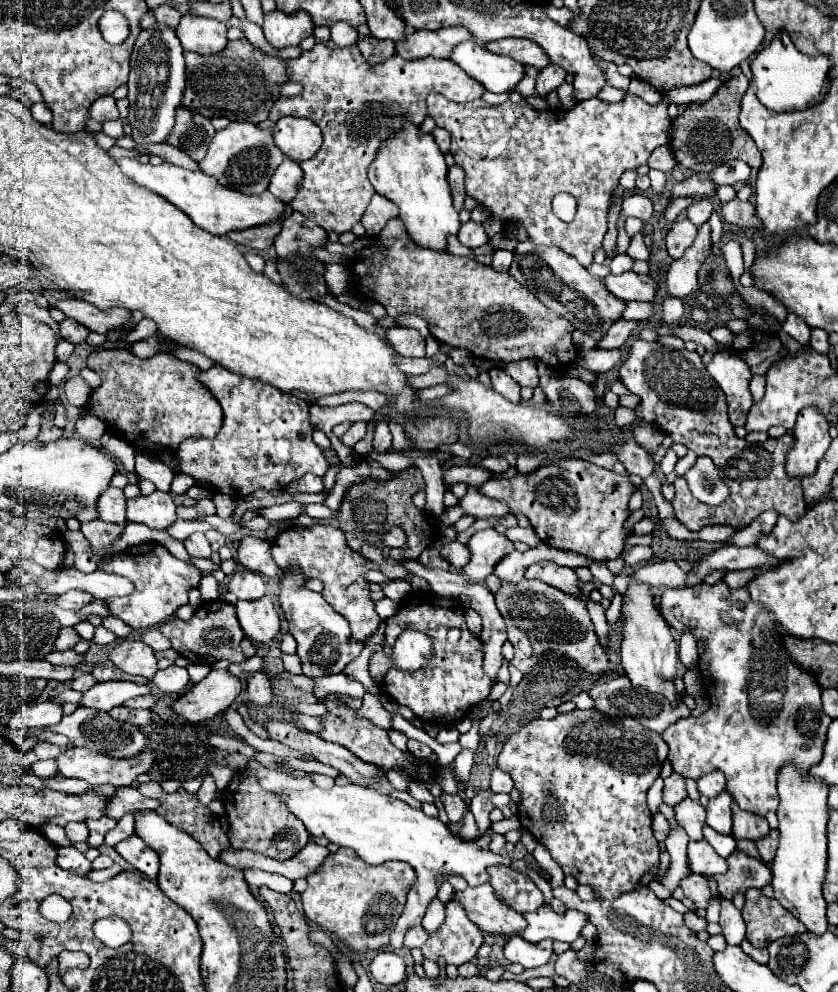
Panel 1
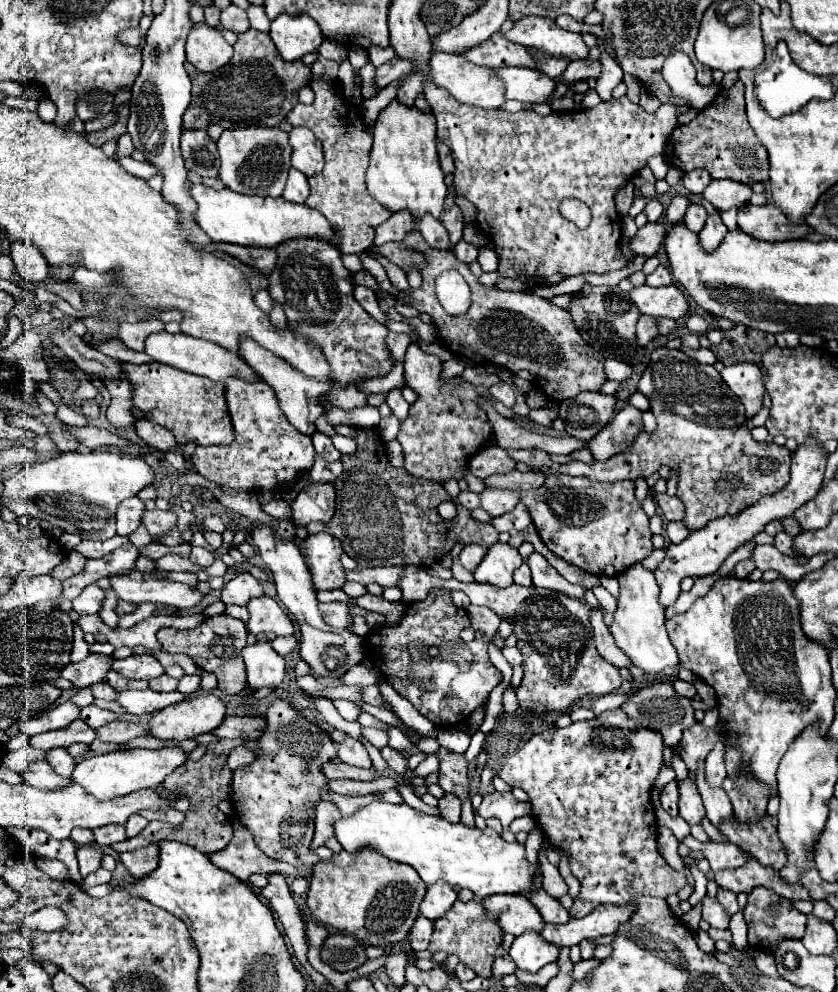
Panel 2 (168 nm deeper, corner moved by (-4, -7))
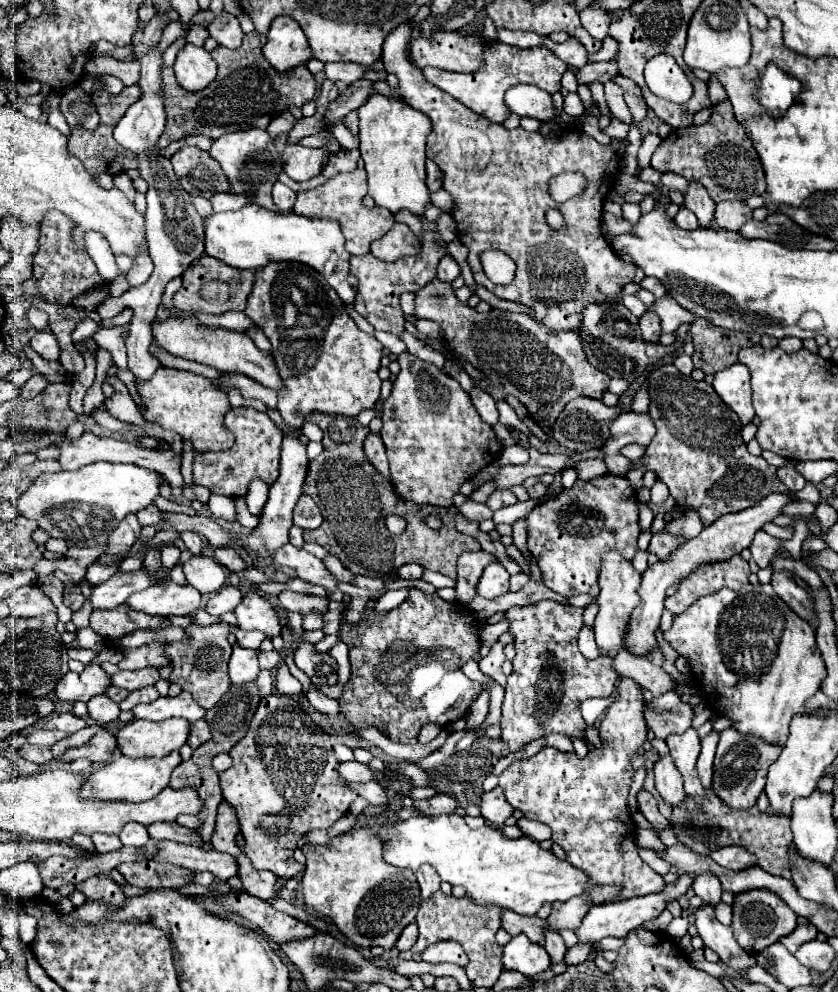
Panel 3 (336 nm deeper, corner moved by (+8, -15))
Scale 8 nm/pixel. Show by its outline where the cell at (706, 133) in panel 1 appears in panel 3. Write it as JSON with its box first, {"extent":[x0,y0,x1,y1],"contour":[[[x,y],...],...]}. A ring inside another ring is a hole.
{"extent":[652,100,766,200],"contour":[[[730,100],[712,106],[712,116],[702,126],[672,130],[652,154],[652,168],[658,172],[674,172],[686,180],[702,184],[710,198],[716,200],[748,200],[766,192],[762,162],[746,138],[744,128],[736,122]]]}

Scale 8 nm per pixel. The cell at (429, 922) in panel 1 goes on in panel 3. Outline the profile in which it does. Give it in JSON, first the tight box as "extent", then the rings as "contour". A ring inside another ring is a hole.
{"extent":[416,866,440,900],"contour":[[[428,866],[420,868],[420,872],[416,872],[416,880],[420,884],[422,900],[428,900],[430,896],[434,896],[440,890],[440,876],[436,876],[436,872],[432,872],[432,868],[428,868]]]}

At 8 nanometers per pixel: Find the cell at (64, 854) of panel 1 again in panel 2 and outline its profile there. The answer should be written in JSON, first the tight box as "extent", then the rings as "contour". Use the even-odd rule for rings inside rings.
{"extent":[38,858,68,880],"contour":[[[38,858],[38,868],[42,868],[44,874],[52,876],[54,880],[66,880],[68,872],[66,866],[60,860],[48,860],[48,858]]]}

